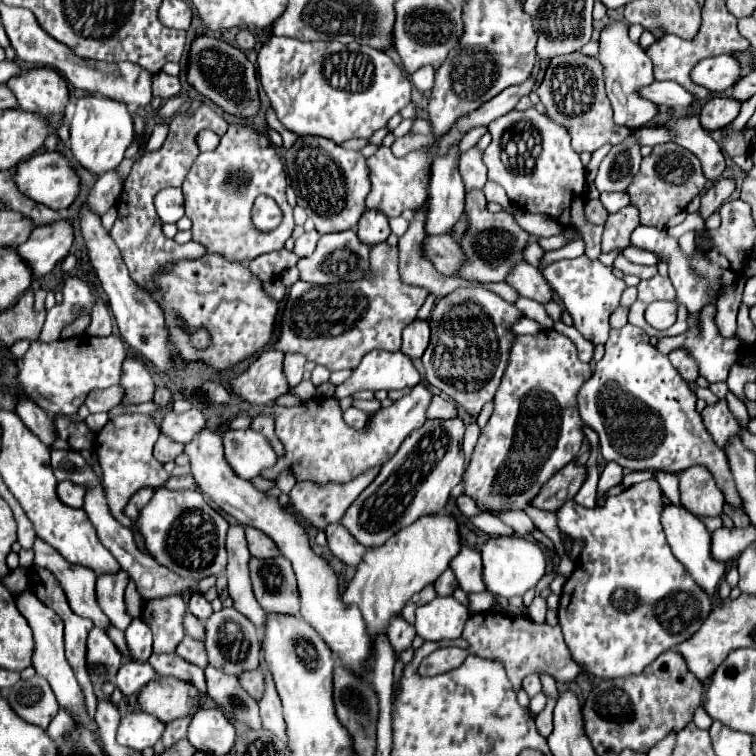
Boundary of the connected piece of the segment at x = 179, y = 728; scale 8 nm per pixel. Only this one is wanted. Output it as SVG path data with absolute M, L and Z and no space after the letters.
M182 716L182 718L176 718L174 722L170 722L162 734L162 744L164 748L170 748L172 744L176 744L178 740L186 738L186 730L188 730L188 724L190 724L192 716Z

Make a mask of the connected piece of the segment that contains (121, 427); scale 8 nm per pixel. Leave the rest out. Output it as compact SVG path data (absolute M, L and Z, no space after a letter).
M120 414L108 420L108 424L102 428L100 444L95 444L95 452L98 454L98 462L102 469L101 483L104 488L108 506L118 516L118 522L126 526L126 520L130 520L124 514L124 508L132 494L136 494L140 488L150 488L152 480L164 480L164 466L152 456L152 448L160 436L160 428L154 424L150 416L144 414Z

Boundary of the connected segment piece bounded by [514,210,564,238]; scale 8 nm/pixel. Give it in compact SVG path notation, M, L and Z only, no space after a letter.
M516 210L514 218L532 236L544 236L544 238L548 238L548 236L558 236L558 234L564 232L564 228L558 222L554 222L552 218L546 218L546 216L524 214L524 212Z

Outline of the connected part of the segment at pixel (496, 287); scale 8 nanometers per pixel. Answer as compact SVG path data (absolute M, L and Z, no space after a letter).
M426 204L414 210L414 218L410 220L406 234L404 234L404 236L400 238L400 242L398 242L398 248L400 248L400 274L402 274L402 280L404 280L406 284L422 286L422 288L426 288L428 292L436 294L438 298L444 298L446 294L450 294L450 292L456 290L456 288L482 286L482 288L486 288L486 290L498 294L500 298L504 298L504 300L508 300L508 302L516 302L516 300L518 300L518 294L514 294L514 290L510 290L510 288L506 286L506 282L494 282L494 284L486 284L486 282L468 282L468 280L464 280L464 278L452 280L452 278L446 278L446 276L438 274L438 270L434 268L434 264L432 264L428 258L424 258L424 240L426 240L426 236L428 236L424 224L426 224Z

